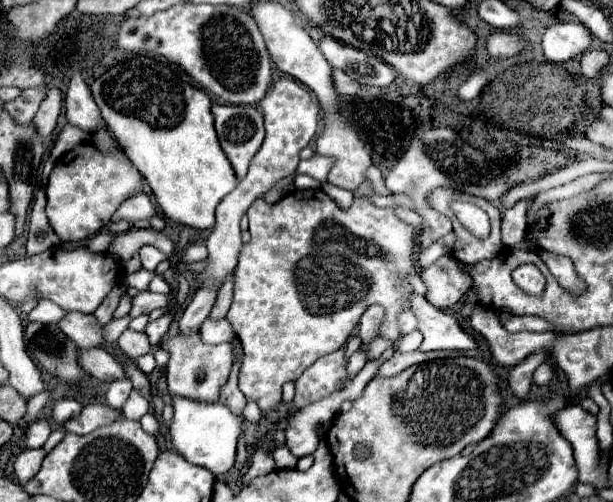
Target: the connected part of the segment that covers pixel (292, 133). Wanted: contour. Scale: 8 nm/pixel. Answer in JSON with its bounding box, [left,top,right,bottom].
[199,77,319,285]

